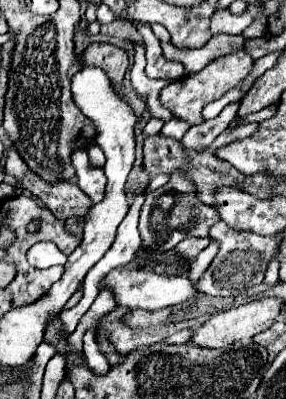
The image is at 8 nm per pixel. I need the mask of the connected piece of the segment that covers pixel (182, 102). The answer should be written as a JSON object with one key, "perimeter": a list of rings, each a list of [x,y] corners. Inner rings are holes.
{"perimeter":[[[244,50],[222,56],[209,65],[205,69],[201,69],[199,73],[189,73],[177,81],[171,81],[169,85],[165,85],[161,89],[159,101],[163,107],[167,107],[177,119],[187,121],[189,125],[201,125],[203,123],[203,107],[211,101],[221,99],[229,89],[237,87],[249,73],[251,73],[254,65],[253,58]]]}

